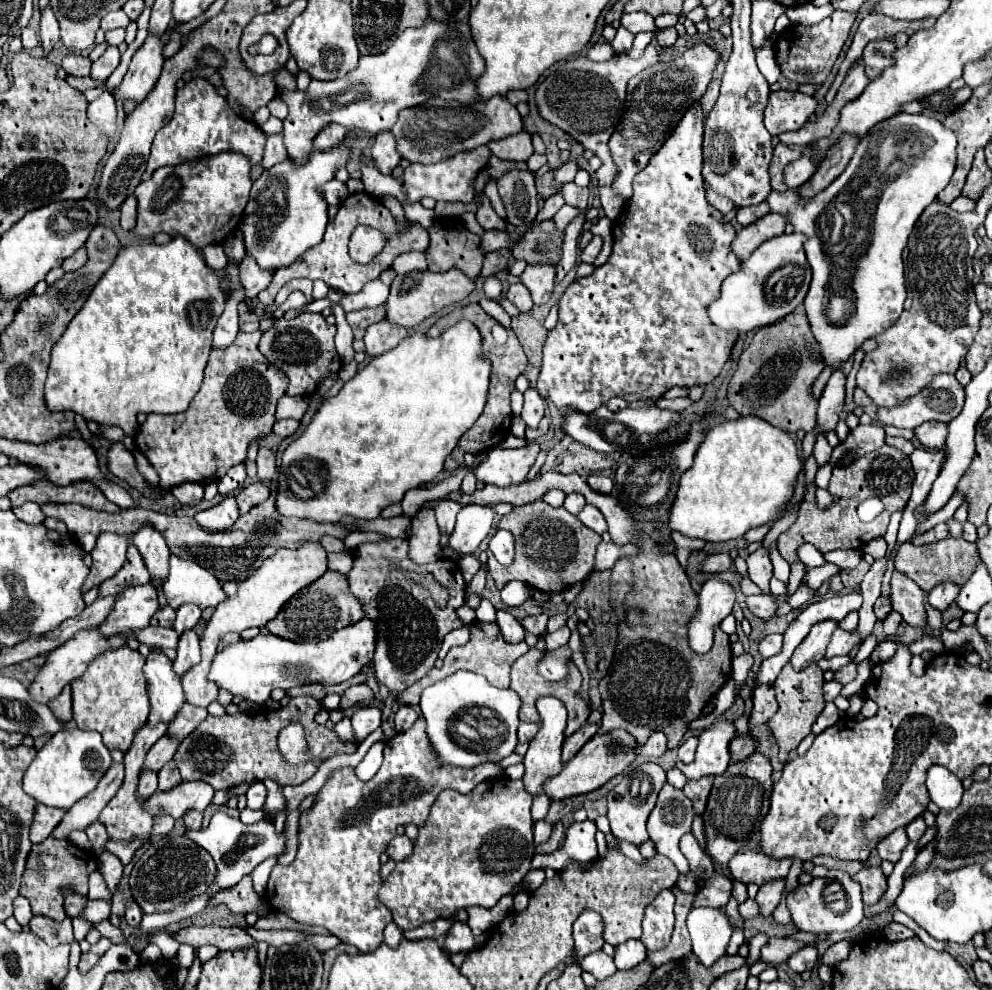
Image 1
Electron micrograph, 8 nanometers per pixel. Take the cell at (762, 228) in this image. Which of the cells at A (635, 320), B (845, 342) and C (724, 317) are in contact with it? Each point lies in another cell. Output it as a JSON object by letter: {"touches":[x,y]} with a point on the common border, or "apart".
{"A":{"touches":[733,250]},"B":{"touches":[782,214]},"C":{"touches":[761,244]}}

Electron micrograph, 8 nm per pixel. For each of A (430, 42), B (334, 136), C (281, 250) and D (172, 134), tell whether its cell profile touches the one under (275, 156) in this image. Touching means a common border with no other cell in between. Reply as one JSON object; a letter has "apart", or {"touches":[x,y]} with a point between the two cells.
{"A":{"touches":[284,146]},"B":"apart","C":{"touches":[274,165]},"D":{"touches":[263,150]}}

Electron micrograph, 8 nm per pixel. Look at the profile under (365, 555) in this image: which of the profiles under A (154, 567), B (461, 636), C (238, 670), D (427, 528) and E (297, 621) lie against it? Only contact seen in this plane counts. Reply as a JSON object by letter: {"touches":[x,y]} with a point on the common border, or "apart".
{"A":"apart","B":{"touches":[447,634]},"C":{"touches":[376,633]},"D":{"touches":[414,561]},"E":{"touches":[355,596]}}

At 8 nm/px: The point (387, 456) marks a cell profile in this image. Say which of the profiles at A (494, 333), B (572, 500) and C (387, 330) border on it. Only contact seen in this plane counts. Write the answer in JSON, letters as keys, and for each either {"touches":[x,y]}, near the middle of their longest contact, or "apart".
{"A":{"touches":[488,376]},"B":"apart","C":{"touches":[390,349]}}

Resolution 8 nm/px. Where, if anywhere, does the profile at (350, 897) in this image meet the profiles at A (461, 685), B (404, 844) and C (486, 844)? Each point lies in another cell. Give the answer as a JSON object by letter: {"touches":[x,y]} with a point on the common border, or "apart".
{"A":{"touches":[442,761]},"B":{"touches":[390,842]},"C":{"touches":[458,792]}}

